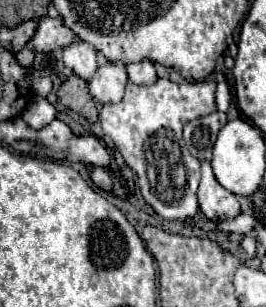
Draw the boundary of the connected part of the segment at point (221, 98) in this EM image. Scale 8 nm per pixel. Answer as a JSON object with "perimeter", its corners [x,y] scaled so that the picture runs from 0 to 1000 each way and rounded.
{"perimeter":[[[827,264],[820,270],[820,290],[812,290],[812,342],[820,342],[820,362],[857,362],[857,342],[865,342],[865,290],[857,290],[857,270],[850,264]]]}

